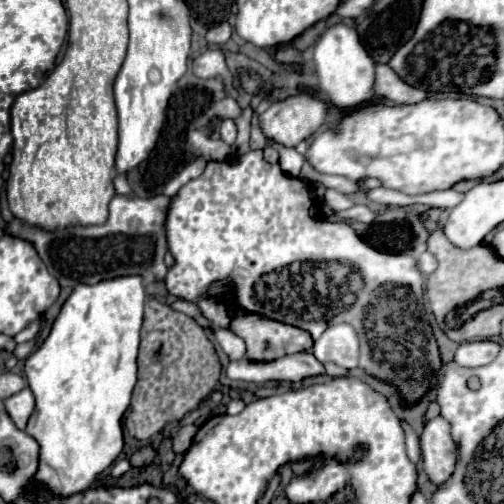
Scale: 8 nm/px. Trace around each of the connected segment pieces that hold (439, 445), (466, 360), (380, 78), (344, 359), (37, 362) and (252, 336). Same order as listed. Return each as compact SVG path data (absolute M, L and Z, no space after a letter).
M434 417L426 423L422 435L422 467L432 483L442 485L454 471L456 445L450 437L450 423L442 417Z
M470 341L462 343L456 349L454 361L462 367L482 367L488 365L500 351L500 343L496 341Z
M376 65L376 81L374 81L374 91L378 97L386 97L392 103L402 103L402 105L412 105L418 103L426 97L424 91L404 83L390 65Z
M348 323L330 325L314 343L312 353L320 363L332 361L340 367L352 369L358 365L358 333Z
M140 275L104 279L96 285L78 283L54 319L46 341L26 359L24 371L28 387L36 397L36 409L30 415L26 433L40 445L38 481L62 497L86 491L96 475L108 469L122 451L122 415L130 405L130 395L136 385L136 355L144 301L146 289Z
M234 317L234 329L230 331L246 341L246 357L254 361L270 361L312 347L310 333L264 317Z

